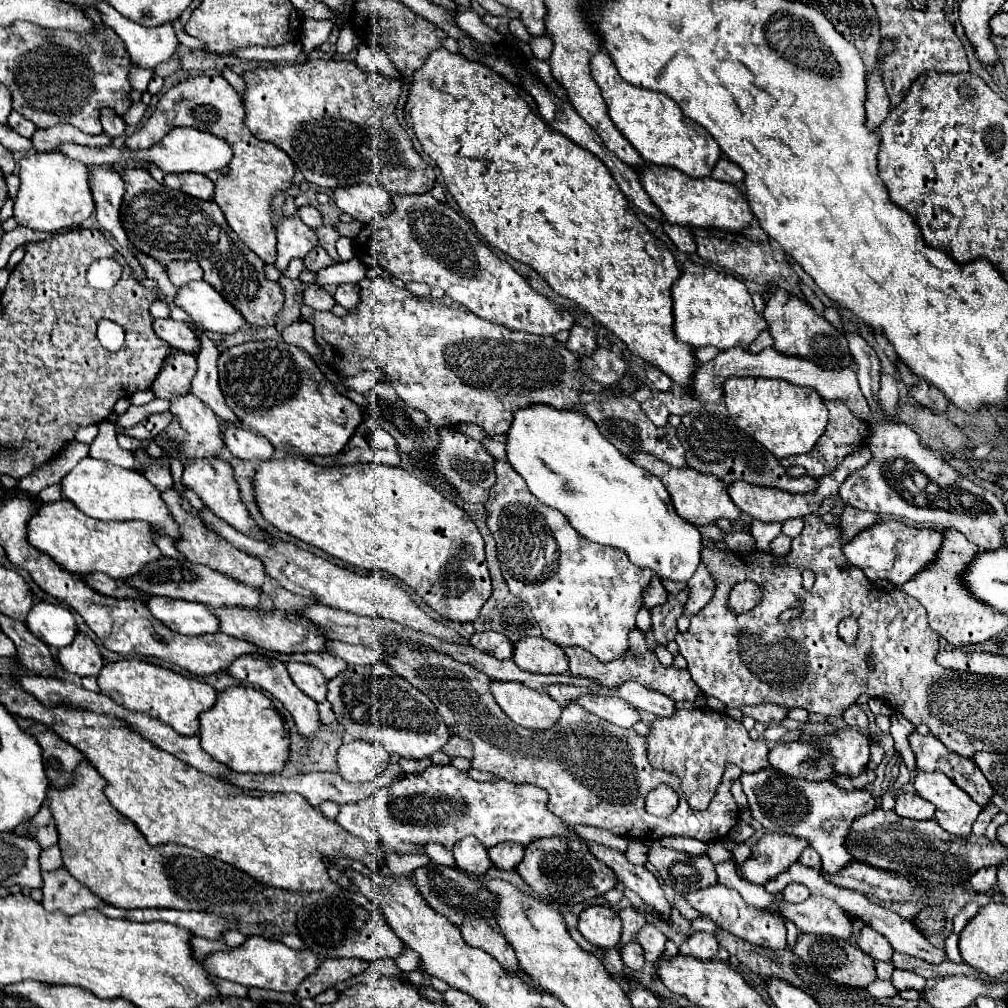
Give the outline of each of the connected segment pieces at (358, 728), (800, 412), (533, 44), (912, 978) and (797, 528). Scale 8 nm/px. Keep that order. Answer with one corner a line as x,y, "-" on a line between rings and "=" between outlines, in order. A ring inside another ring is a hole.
385,664
351,666
329,680
327,688
327,700
345,732
357,740
377,742
389,754
423,760
439,752
449,740
449,730
435,704
=
729,378
723,392
729,416
777,460
813,450
817,438
825,432
827,406
813,388
801,388
773,378
=
539,36
539,38
531,38
529,48
531,48
531,52
533,52
535,58
539,58
539,60
547,60
547,58
551,56
553,42
551,42
547,36
=
895,970
891,976
891,982
897,990
917,990
917,992
925,990
925,984
927,984
925,978
907,970
=
793,518
793,520
787,520
785,524
783,524
783,534
785,536
789,536
789,538
795,538
795,536
799,536
801,534
801,530
803,530
803,520
801,518

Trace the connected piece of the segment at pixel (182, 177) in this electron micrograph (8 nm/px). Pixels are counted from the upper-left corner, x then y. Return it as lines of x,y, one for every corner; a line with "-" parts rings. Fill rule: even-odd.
149,166
149,172
159,184
169,186
169,188
177,188
193,198
213,200
213,196
215,196
213,182
205,174
163,174
157,166

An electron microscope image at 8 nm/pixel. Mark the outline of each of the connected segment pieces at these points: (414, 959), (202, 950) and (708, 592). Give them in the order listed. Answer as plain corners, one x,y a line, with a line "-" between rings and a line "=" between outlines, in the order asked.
405,948
405,954
401,954
401,958
395,958
395,962
397,962
397,966
401,968
401,972
405,972
405,974
409,974
409,972
419,972
419,974
423,974
425,978
431,978
431,976
423,970
423,966
421,966
421,956
419,956
417,952
409,950
409,948
=
199,936
191,938
191,946
193,946
193,958
197,958
197,960
205,958
207,954
211,954
215,950
225,950
227,948
219,940
205,940
205,938
199,938
=
699,564
693,578
687,582
687,588
689,588
689,598
685,602
683,616
691,618
713,598
713,580
709,578
709,572
703,564

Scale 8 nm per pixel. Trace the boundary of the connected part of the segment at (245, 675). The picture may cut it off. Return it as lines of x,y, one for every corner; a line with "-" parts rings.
241,656
229,666
229,674
241,682
247,682
247,684
253,684
253,686
259,686
259,688
271,692
289,710
289,714
293,716
295,726
303,738
311,740
317,734
317,730
321,726
317,702
313,702
313,698
309,698
307,694
301,694
301,690
297,690
297,686
293,686
293,680
289,678
283,662
279,662
275,658
263,658
263,656

